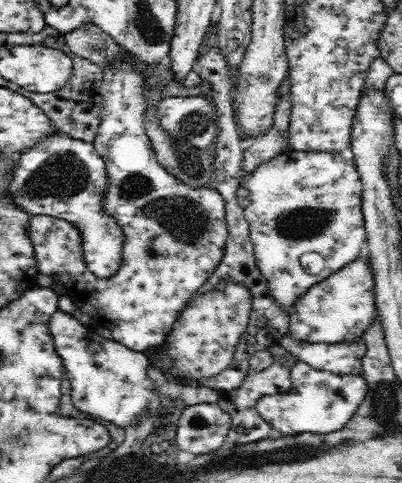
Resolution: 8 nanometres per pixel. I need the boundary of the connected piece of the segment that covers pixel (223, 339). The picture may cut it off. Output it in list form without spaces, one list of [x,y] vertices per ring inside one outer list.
[[[229,283],[219,285],[210,293],[200,296],[196,301],[190,302],[177,317],[170,332],[166,336],[166,354],[175,361],[175,366],[186,377],[190,384],[200,385],[197,380],[202,377],[213,377],[219,375],[224,369],[230,368],[234,362],[236,346],[240,337],[245,333],[245,328],[249,323],[252,306],[252,295],[242,285]]]

